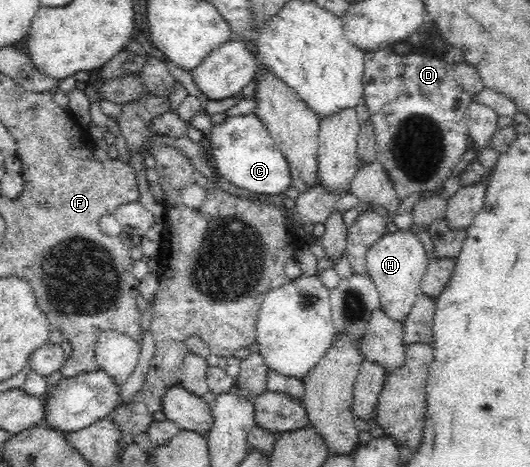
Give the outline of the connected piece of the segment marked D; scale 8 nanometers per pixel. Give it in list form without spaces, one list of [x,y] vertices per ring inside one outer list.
[[[388,45],[366,53],[363,64],[363,97],[370,109],[369,119],[374,123],[376,160],[384,166],[397,199],[408,199],[414,193],[436,192],[443,187],[446,179],[452,177],[454,168],[468,147],[466,111],[473,95],[458,85],[452,66],[442,55],[420,52],[401,55]]]

